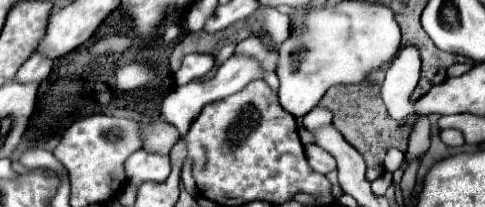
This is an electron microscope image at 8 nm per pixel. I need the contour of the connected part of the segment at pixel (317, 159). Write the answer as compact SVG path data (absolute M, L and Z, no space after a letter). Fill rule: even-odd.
M316 144L305 146L309 166L316 172L327 174L336 169L335 159Z

